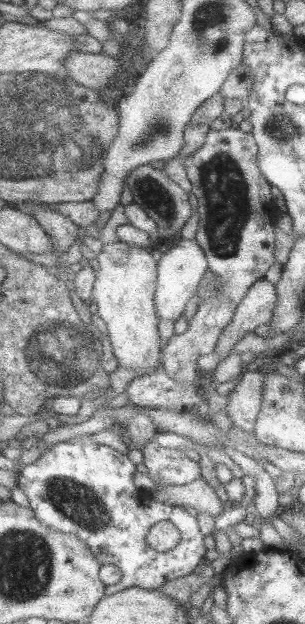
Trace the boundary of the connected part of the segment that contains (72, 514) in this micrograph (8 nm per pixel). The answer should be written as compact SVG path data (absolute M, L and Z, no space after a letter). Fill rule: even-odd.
M91 434L55 444L46 450L39 461L22 469L19 486L30 498L31 508L37 513L37 518L55 531L75 535L79 540L87 542L91 550L98 554L98 560L103 565L112 563L121 569L123 578L117 584L108 585L108 595L115 595L135 586L161 590L166 583L195 573L209 553L199 519L191 511L187 511L186 507L159 505L155 500L145 501L143 487L135 485L135 461L127 454L123 455L119 449L93 442L90 436ZM166 519L174 521L174 526L183 535L183 541L177 549L161 553L149 544L148 537L153 526Z

